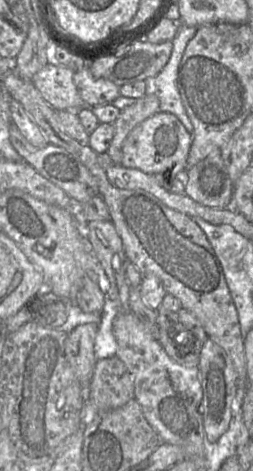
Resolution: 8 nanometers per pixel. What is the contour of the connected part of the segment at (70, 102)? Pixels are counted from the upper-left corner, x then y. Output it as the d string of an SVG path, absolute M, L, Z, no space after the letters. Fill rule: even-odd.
M47 64L32 78L32 83L42 98L56 111L79 110L83 105L75 84L74 71L59 64Z

